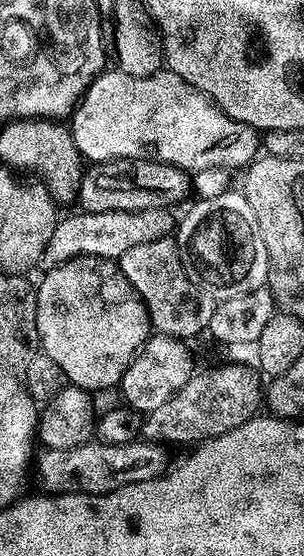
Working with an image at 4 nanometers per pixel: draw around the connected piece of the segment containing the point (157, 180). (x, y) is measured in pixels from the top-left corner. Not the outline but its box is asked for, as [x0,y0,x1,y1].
[78,157,190,212]

